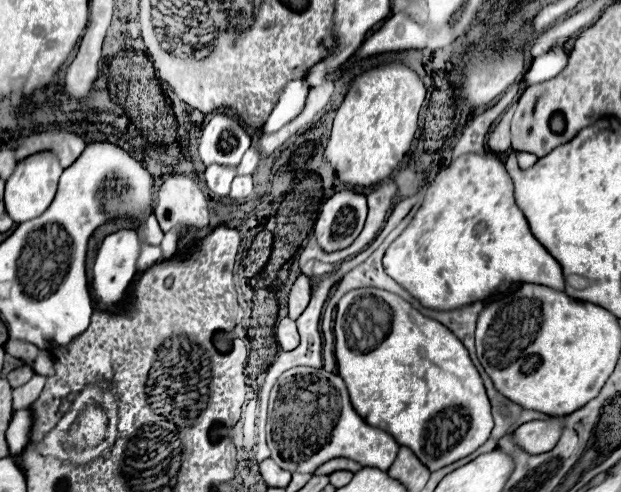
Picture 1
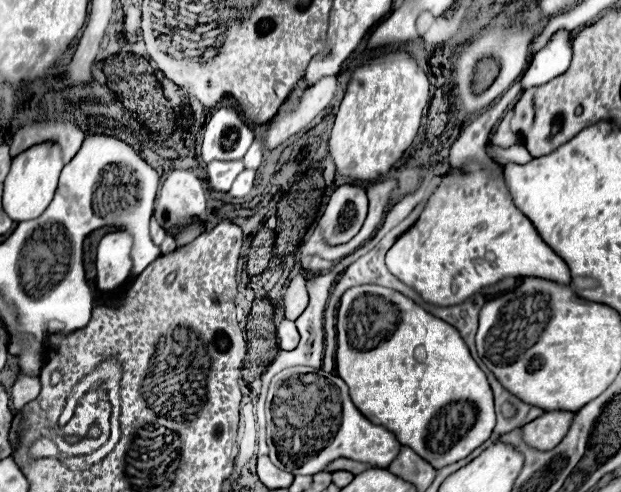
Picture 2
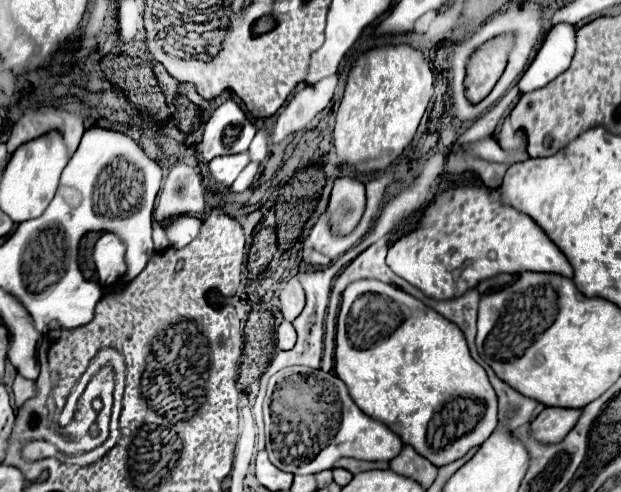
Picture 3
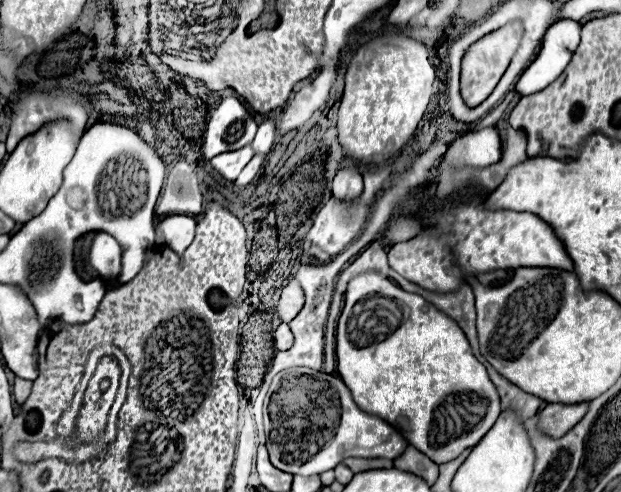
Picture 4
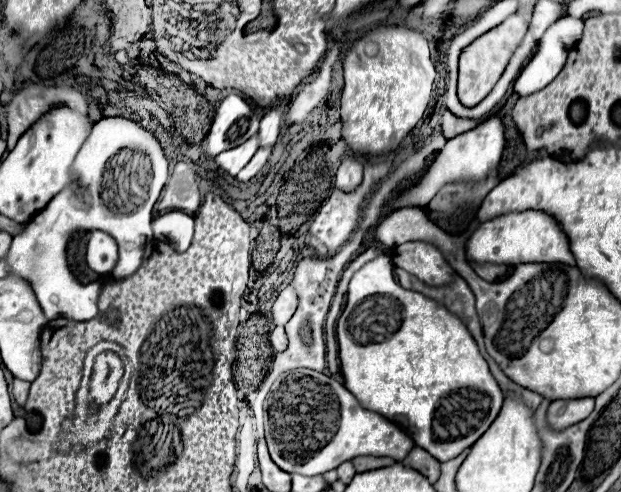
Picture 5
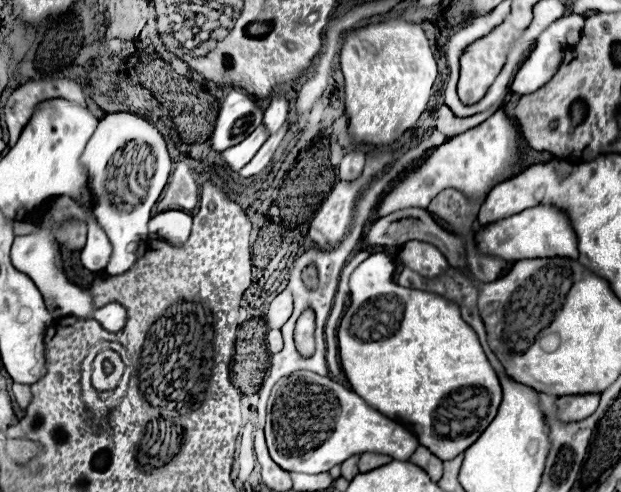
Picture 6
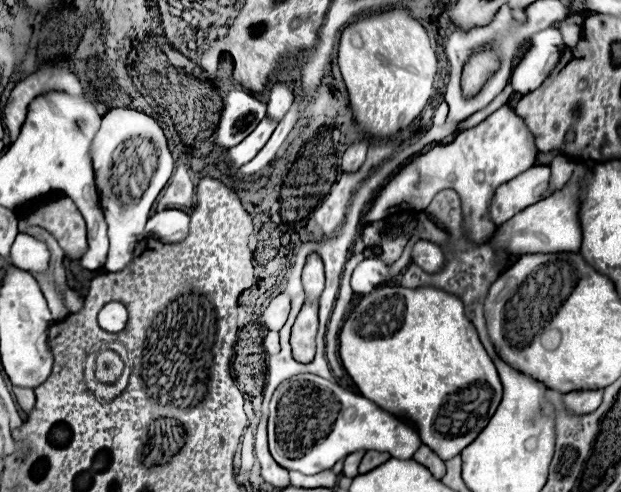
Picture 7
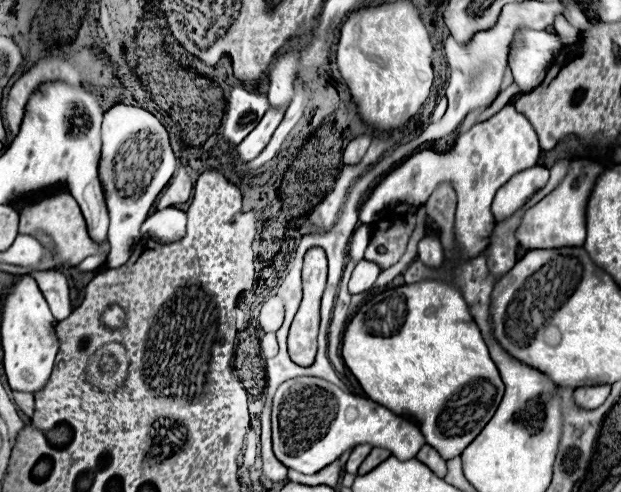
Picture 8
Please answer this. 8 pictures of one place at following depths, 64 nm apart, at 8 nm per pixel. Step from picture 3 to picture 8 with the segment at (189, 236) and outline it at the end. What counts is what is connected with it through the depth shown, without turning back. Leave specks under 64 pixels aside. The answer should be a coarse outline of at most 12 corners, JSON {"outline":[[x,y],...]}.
{"outline":[[154,212],[142,224],[148,240],[162,244],[186,234],[186,212]]}

